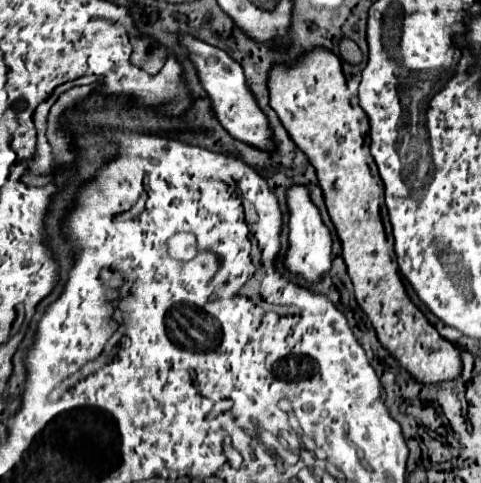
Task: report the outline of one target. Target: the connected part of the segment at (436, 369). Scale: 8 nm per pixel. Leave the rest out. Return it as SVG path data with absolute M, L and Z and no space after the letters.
M318 47L318 49L312 49L308 55L304 55L300 59L300 63L290 69L274 67L272 77L270 77L270 107L276 111L278 119L282 121L284 129L288 131L290 139L306 153L306 157L310 159L310 163L316 169L330 219L332 219L336 233L340 237L340 243L342 243L342 257L348 267L348 275L352 277L358 305L362 307L364 313L368 313L380 343L394 357L398 357L400 365L406 371L410 371L418 383L430 385L430 383L440 383L440 381L458 377L462 371L458 349L450 341L446 341L438 335L438 331L406 295L394 253L392 225L384 203L384 184L369 148L362 145L367 134L365 131L368 131L369 127L362 127L360 124L363 111L361 107L354 108L350 105L350 97L346 91L346 79L342 75L342 61L332 51Z

